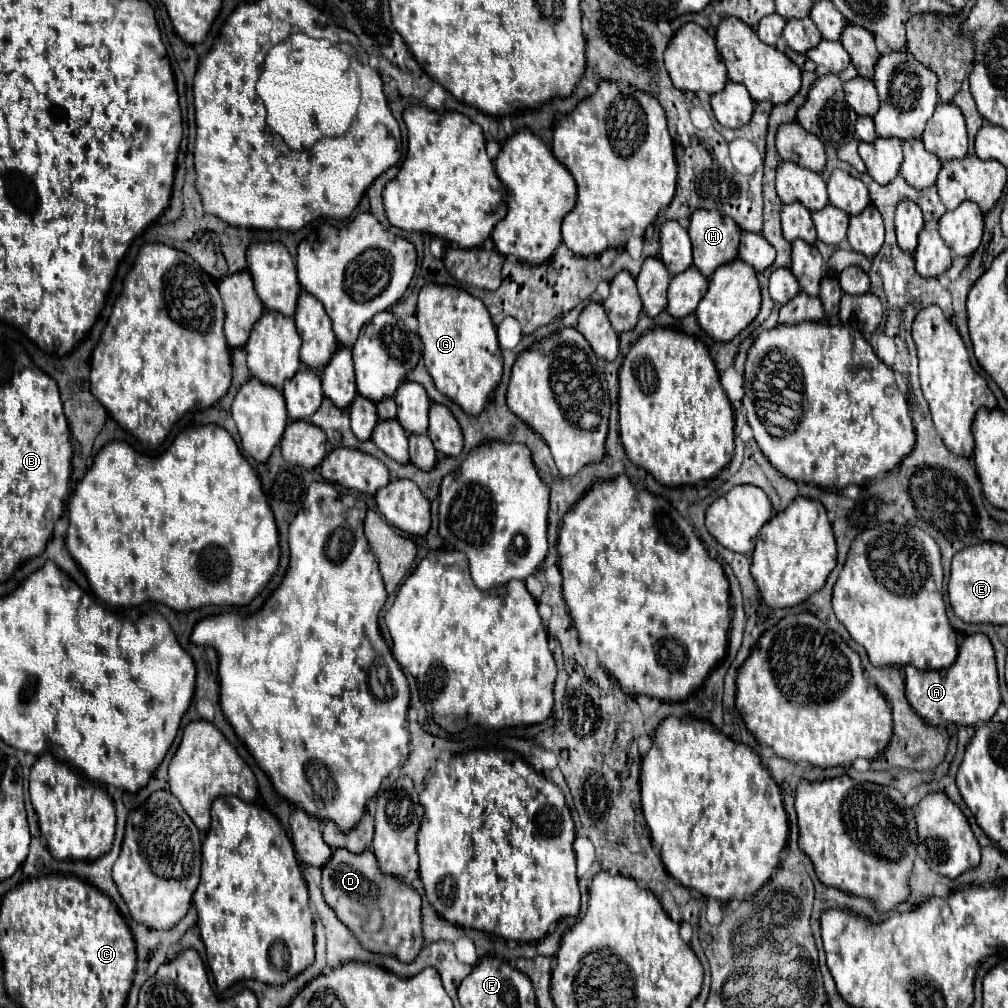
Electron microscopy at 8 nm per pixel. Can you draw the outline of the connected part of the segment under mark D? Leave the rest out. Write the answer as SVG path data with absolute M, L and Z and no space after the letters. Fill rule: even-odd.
M334 851L332 859L322 867L322 891L326 903L340 915L340 919L346 923L350 931L356 931L358 941L380 955L390 955L400 959L402 963L410 963L416 959L416 955L422 949L422 913L420 913L420 895L408 887L406 883L396 883L396 879L384 879L380 875L380 869L376 869L376 857L372 851L364 851L360 855L350 853L350 851ZM376 917L376 927L368 927L370 919L374 921Z

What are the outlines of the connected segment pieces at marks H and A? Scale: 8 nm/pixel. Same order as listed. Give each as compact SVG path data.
M694 211L688 233L694 247L694 265L704 277L710 277L720 265L732 263L738 257L742 229L720 211Z
M984 633L968 635L960 643L956 663L942 671L920 671L906 667L906 699L912 709L932 725L970 725L990 721L998 711L1002 697L998 689L998 673L994 663L994 649Z

